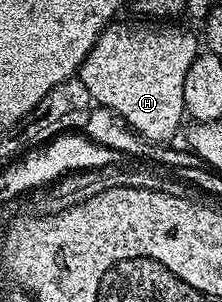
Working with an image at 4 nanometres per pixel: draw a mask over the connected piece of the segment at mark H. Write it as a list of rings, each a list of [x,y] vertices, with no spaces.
[[[115,20],[111,22],[102,31],[101,36],[97,43],[91,48],[89,55],[83,60],[81,69],[79,71],[79,77],[83,84],[87,84],[87,92],[91,92],[94,103],[98,107],[105,107],[111,112],[117,114],[117,117],[121,119],[134,133],[140,135],[145,142],[149,144],[165,144],[173,138],[182,129],[181,121],[186,121],[187,115],[185,113],[185,105],[183,104],[183,84],[187,80],[187,72],[191,68],[191,64],[197,58],[199,53],[199,38],[192,34],[189,30],[184,30],[183,27],[177,26],[181,24],[166,24],[161,20],[133,20],[137,22],[121,22],[122,20]]]

